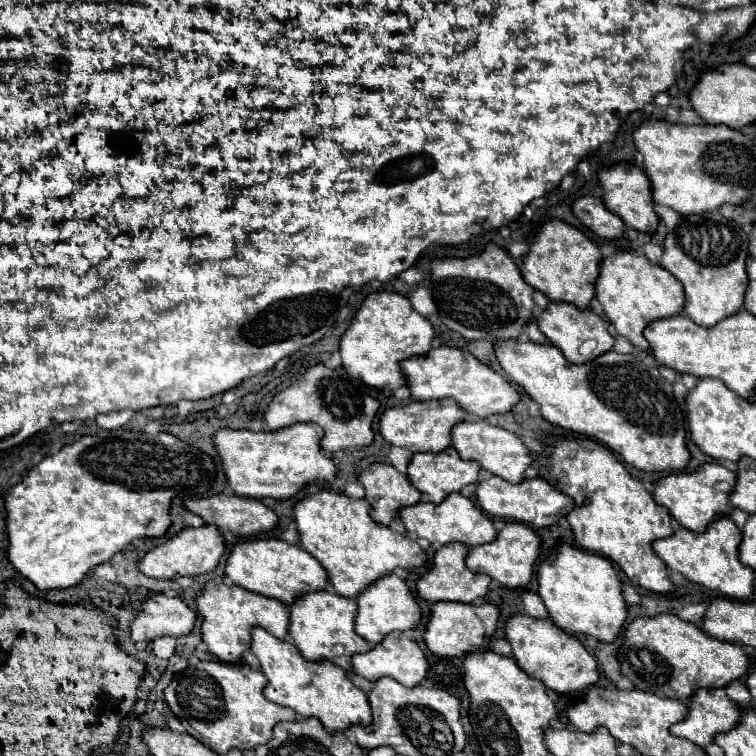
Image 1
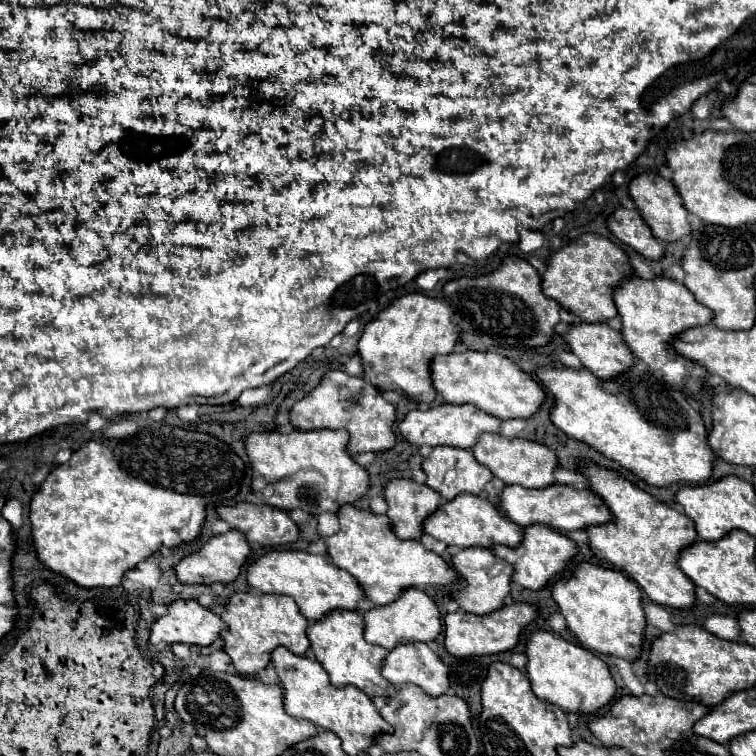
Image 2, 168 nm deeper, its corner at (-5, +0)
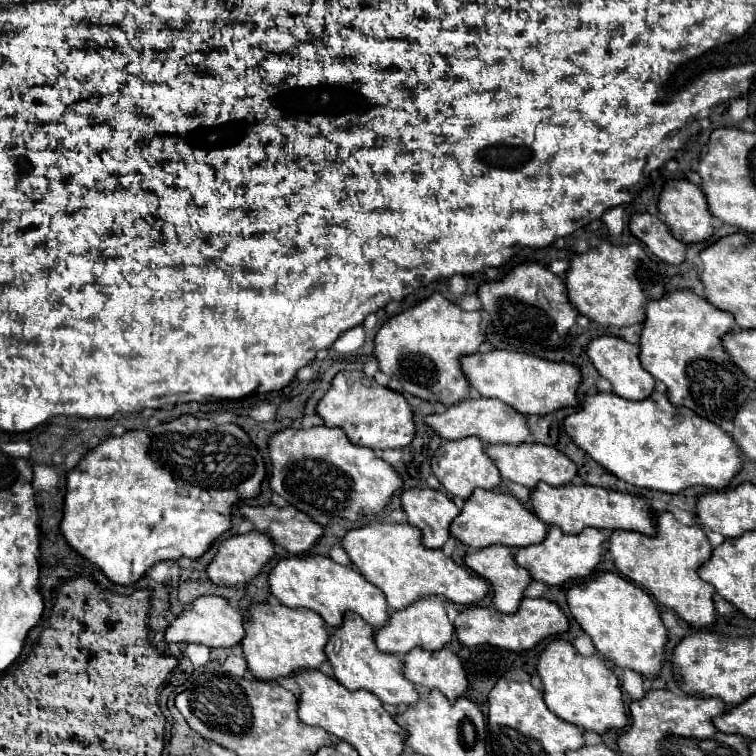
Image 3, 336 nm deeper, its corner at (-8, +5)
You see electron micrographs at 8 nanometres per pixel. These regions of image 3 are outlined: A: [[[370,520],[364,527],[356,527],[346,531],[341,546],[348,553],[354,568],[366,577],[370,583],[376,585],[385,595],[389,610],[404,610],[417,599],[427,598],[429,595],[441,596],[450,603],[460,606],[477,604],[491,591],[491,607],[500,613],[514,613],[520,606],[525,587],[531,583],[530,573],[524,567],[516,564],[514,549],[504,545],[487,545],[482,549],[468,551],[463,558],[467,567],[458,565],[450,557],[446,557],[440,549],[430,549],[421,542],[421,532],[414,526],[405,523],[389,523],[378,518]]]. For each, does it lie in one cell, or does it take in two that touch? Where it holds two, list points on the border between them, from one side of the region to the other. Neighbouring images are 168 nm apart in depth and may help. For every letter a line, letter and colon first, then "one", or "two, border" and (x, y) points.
A: two, border (466, 567), (475, 572), (490, 590)

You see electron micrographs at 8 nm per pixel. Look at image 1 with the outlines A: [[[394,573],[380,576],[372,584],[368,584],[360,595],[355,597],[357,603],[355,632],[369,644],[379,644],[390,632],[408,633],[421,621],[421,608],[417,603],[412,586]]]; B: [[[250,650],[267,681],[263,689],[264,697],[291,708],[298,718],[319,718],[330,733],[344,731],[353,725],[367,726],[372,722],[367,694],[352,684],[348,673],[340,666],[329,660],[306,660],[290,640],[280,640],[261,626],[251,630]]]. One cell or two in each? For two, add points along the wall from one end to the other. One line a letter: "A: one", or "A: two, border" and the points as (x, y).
A: one
B: one

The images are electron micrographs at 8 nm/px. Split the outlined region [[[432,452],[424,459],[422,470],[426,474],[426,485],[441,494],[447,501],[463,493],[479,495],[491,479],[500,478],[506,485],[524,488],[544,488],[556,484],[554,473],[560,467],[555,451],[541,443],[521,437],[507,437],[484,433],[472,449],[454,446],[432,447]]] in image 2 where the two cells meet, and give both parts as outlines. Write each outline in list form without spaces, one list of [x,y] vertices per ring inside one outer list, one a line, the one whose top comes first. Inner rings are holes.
[[[484,433],[478,438],[472,452],[479,464],[489,468],[493,476],[500,478],[506,485],[536,489],[556,484],[553,472],[560,467],[558,458],[555,451],[541,443],[521,437]]]
[[[454,446],[432,447],[432,452],[424,459],[422,470],[426,474],[426,485],[441,494],[447,501],[463,493],[479,495],[485,490],[485,484],[494,478],[491,470],[477,462],[472,449],[455,448]]]

